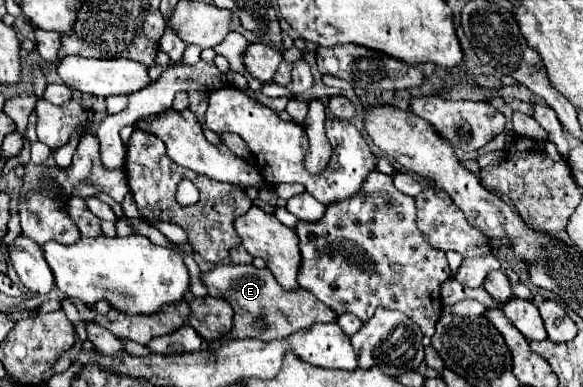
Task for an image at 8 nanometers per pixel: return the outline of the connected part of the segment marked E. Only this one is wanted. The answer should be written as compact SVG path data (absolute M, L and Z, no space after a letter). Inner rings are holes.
M219 265L213 271L207 271L201 275L203 285L209 289L209 295L227 299L235 311L233 318L233 329L219 340L209 343L209 348L213 352L228 339L245 339L245 337L257 337L263 341L273 341L273 339L285 339L291 333L297 333L301 329L307 329L315 323L329 323L337 319L337 313L323 305L311 291L307 289L295 289L287 291L283 289L271 269L257 269L255 265ZM257 317L263 317L269 325L267 331L257 331L253 329L253 321Z

